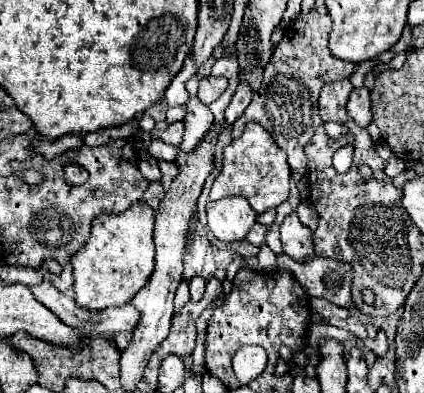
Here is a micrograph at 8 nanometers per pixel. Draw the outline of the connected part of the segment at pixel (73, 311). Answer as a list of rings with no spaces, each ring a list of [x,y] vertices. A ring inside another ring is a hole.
[[[49,281],[31,287],[31,291],[37,297],[37,301],[41,301],[47,309],[51,309],[65,325],[75,327],[87,335],[95,335],[95,333],[115,335],[121,331],[133,331],[139,321],[139,311],[133,305],[89,311],[79,307],[69,295],[57,291]]]

